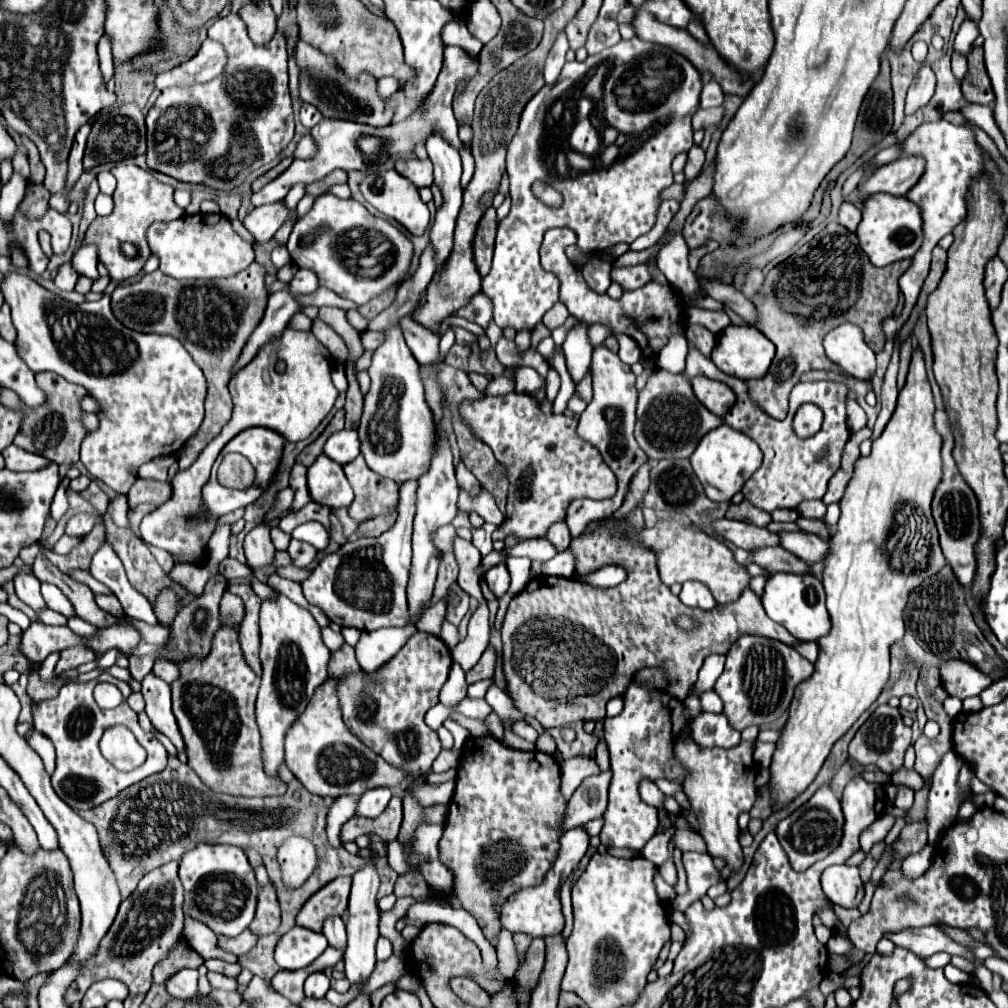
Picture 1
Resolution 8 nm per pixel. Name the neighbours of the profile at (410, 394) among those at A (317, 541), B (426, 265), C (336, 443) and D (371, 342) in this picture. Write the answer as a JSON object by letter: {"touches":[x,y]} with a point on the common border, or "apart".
{"A":"apart","B":{"touches":[389,326]},"C":{"touches":[358,440]},"D":{"touches":[383,341]}}

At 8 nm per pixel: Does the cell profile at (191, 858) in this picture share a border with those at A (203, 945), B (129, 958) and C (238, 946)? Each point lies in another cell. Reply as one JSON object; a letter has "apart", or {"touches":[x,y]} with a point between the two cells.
{"A":{"touches":[202,922]},"B":{"touches":[183,888]},"C":{"touches":[232,936]}}

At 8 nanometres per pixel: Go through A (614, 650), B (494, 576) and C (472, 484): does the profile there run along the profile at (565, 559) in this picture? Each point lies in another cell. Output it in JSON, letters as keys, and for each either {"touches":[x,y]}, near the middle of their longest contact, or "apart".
{"A":{"touches":[556,576]},"B":"apart","C":"apart"}

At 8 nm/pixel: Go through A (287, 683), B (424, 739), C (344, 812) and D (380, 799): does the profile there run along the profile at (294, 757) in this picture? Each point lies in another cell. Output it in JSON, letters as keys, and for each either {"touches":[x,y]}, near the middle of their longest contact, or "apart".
{"A":{"touches":[297,718]},"B":{"touches":[363,742]},"C":{"touches":[349,794]},"D":{"touches":[378,786]}}

